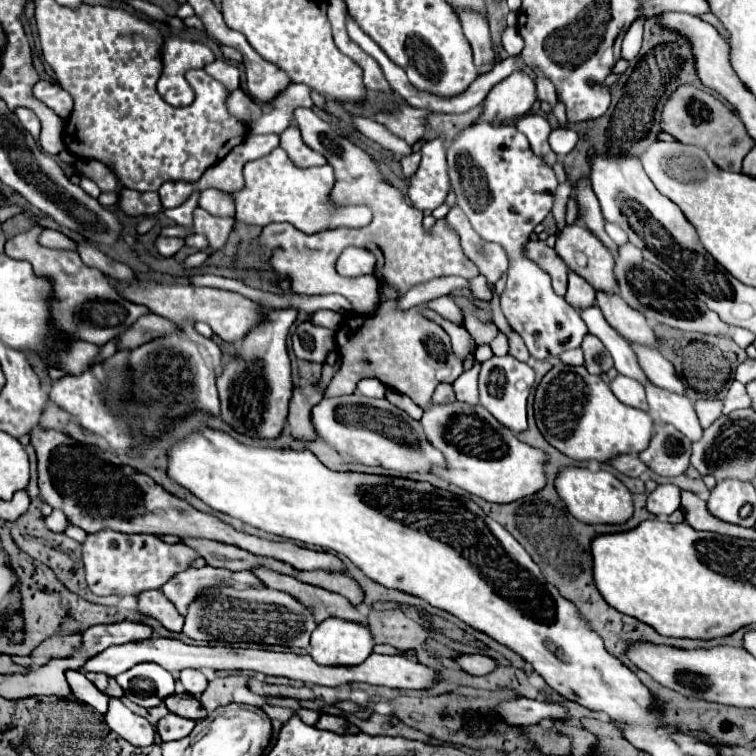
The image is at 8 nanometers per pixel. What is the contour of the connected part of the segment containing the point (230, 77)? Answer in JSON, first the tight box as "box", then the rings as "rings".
{"box":[205,58,241,92],"rings":[[[217,58],[215,62],[207,64],[205,70],[207,70],[207,74],[211,74],[215,80],[223,82],[223,86],[227,86],[229,92],[233,92],[233,90],[239,88],[239,76],[241,76],[241,72],[239,72],[239,68],[233,66],[231,62],[227,62],[227,60],[223,60],[223,58]]]}

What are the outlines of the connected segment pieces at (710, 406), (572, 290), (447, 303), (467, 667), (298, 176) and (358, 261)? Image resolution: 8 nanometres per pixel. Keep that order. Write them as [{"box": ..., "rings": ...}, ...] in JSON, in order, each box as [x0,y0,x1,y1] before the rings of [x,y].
[{"box":[695,398,723,428],"rings":[[[699,398],[695,402],[695,412],[703,428],[709,428],[721,416],[721,410],[723,410],[723,402],[715,398]]]},{"box":[565,270,595,310],"rings":[[[569,270],[569,290],[565,294],[565,300],[575,310],[593,306],[595,304],[595,288],[591,288],[585,278],[581,278],[579,274],[575,274],[573,270]]]},{"box":[427,296,463,324],"rings":[[[441,296],[441,298],[433,300],[433,302],[429,302],[427,306],[429,306],[431,310],[435,310],[437,314],[441,314],[443,318],[455,322],[455,324],[461,324],[461,322],[463,322],[463,312],[459,310],[459,306],[453,302],[451,296]]]},{"box":[455,654,497,676],"rings":[[[461,654],[455,658],[455,662],[471,676],[485,676],[497,668],[497,662],[483,654]]]},{"box":[231,148,373,234],"rings":[[[275,148],[271,154],[247,162],[243,176],[245,188],[231,194],[239,222],[243,224],[257,224],[263,228],[263,224],[271,222],[289,222],[305,234],[317,234],[333,228],[363,228],[373,218],[367,206],[337,206],[329,200],[335,184],[333,168],[329,164],[299,168],[289,160],[283,148]]]},{"box":[335,248,375,276],"rings":[[[345,248],[335,262],[335,270],[341,276],[371,276],[375,272],[375,256],[363,248]]]}]

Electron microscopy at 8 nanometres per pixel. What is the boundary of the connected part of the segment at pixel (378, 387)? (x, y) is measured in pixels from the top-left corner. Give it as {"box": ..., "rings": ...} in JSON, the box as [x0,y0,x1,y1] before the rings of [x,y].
{"box":[357,379,386,398],"rings":[[[363,379],[357,385],[357,391],[364,396],[373,398],[385,398],[386,386],[377,379]]]}

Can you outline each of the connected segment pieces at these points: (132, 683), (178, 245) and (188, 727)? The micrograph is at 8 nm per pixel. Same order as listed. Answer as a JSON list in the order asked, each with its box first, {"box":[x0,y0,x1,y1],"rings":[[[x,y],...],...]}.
[{"box":[117,662,175,708],"rings":[[[153,662],[133,666],[131,670],[119,674],[117,682],[125,690],[125,696],[143,708],[159,706],[175,692],[175,678]]]},{"box":[155,236,185,258],"rings":[[[159,236],[155,240],[155,248],[157,248],[158,254],[165,256],[165,258],[175,256],[183,246],[185,246],[183,238],[165,238],[165,236]]]},{"box":[157,712,195,740],"rings":[[[169,712],[165,718],[161,718],[157,722],[157,732],[159,732],[161,740],[181,740],[191,734],[193,726],[195,726],[195,722]]]}]

